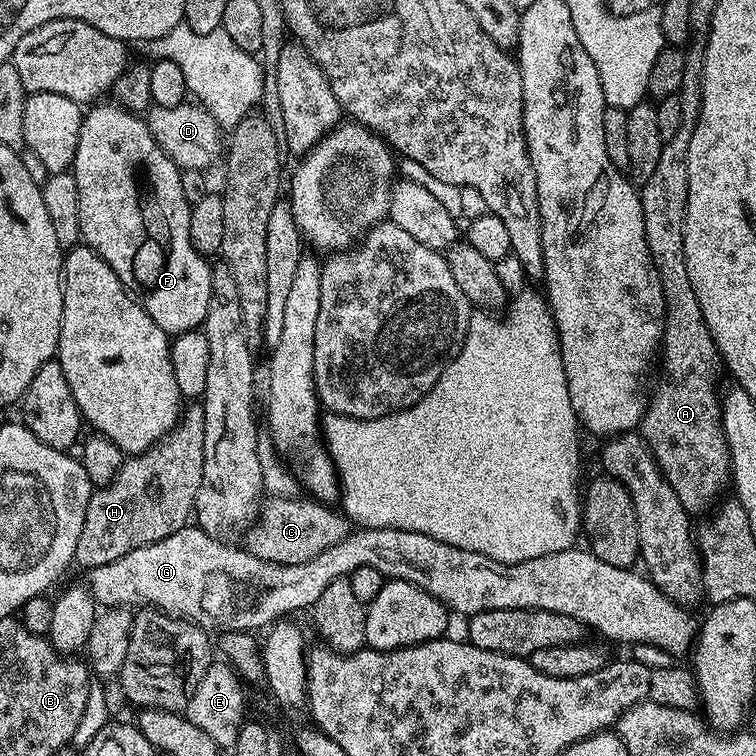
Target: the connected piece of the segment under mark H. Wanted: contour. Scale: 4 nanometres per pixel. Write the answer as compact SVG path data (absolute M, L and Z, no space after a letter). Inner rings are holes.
M196 402L193 408L185 407L182 412L182 419L170 429L162 439L157 440L151 448L145 452L137 452L129 455L123 466L116 471L116 476L106 485L105 488L96 488L92 493L90 502L86 506L86 522L82 522L82 534L78 534L78 546L76 547L77 565L81 564L84 570L106 566L106 562L114 562L114 558L122 558L122 554L130 554L130 550L138 550L138 546L146 546L182 530L189 523L196 507L196 495L198 486L202 486L202 462L204 461L204 406L203 403Z

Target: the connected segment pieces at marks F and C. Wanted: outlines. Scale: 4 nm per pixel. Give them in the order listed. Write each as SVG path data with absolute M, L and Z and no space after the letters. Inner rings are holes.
M96 102L84 112L84 121L78 134L78 150L74 154L74 162L71 166L72 177L78 182L78 218L80 219L80 235L83 243L87 247L93 248L102 259L118 274L118 278L124 287L140 301L140 305L158 322L158 326L163 332L167 332L169 337L181 336L183 332L195 332L203 325L206 318L206 310L210 306L210 282L212 281L213 265L209 263L205 256L190 242L190 214L192 205L188 204L182 192L181 169L176 167L175 162L170 159L154 142L154 134L150 134L147 119L141 118L137 113L128 111L127 108L115 103Z
M272 496L269 504L265 503L261 507L256 523L247 533L247 551L266 562L297 564L310 562L310 558L318 558L318 554L330 550L330 546L338 546L338 542L342 542L342 538L348 536L350 520L343 511L311 498L300 499L290 496Z

